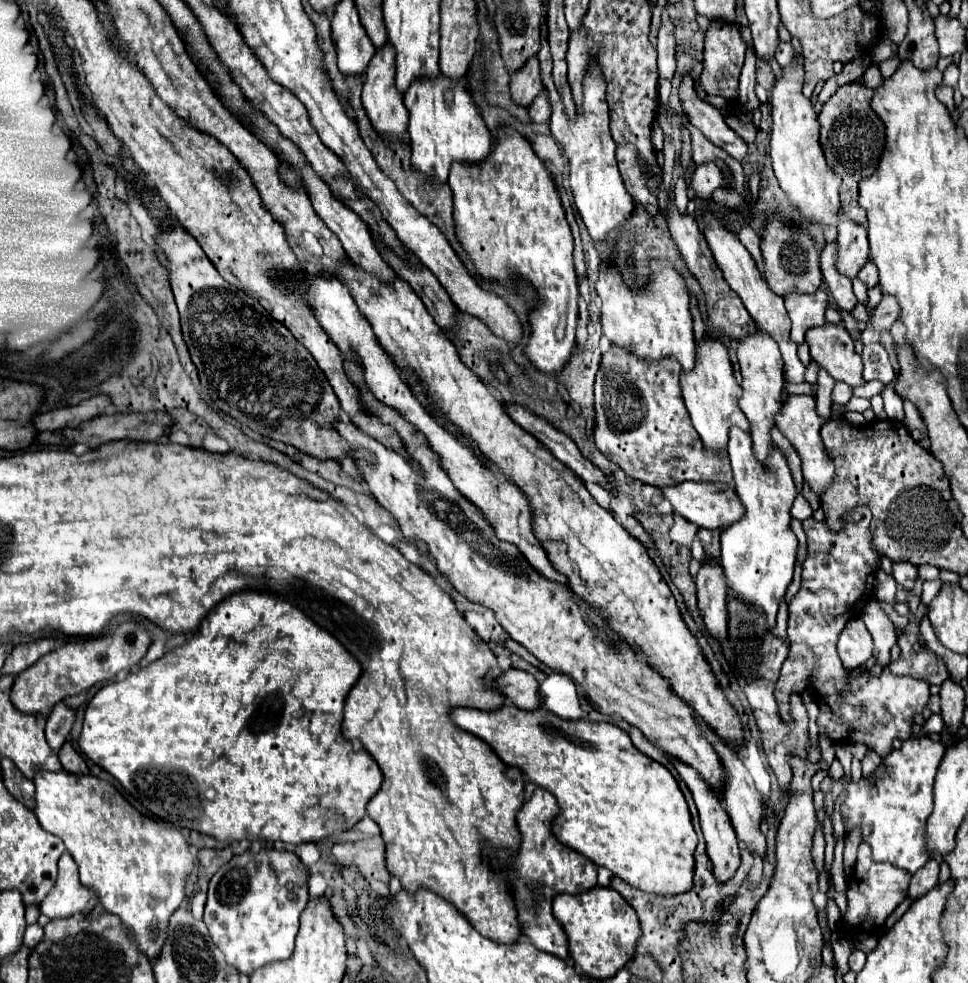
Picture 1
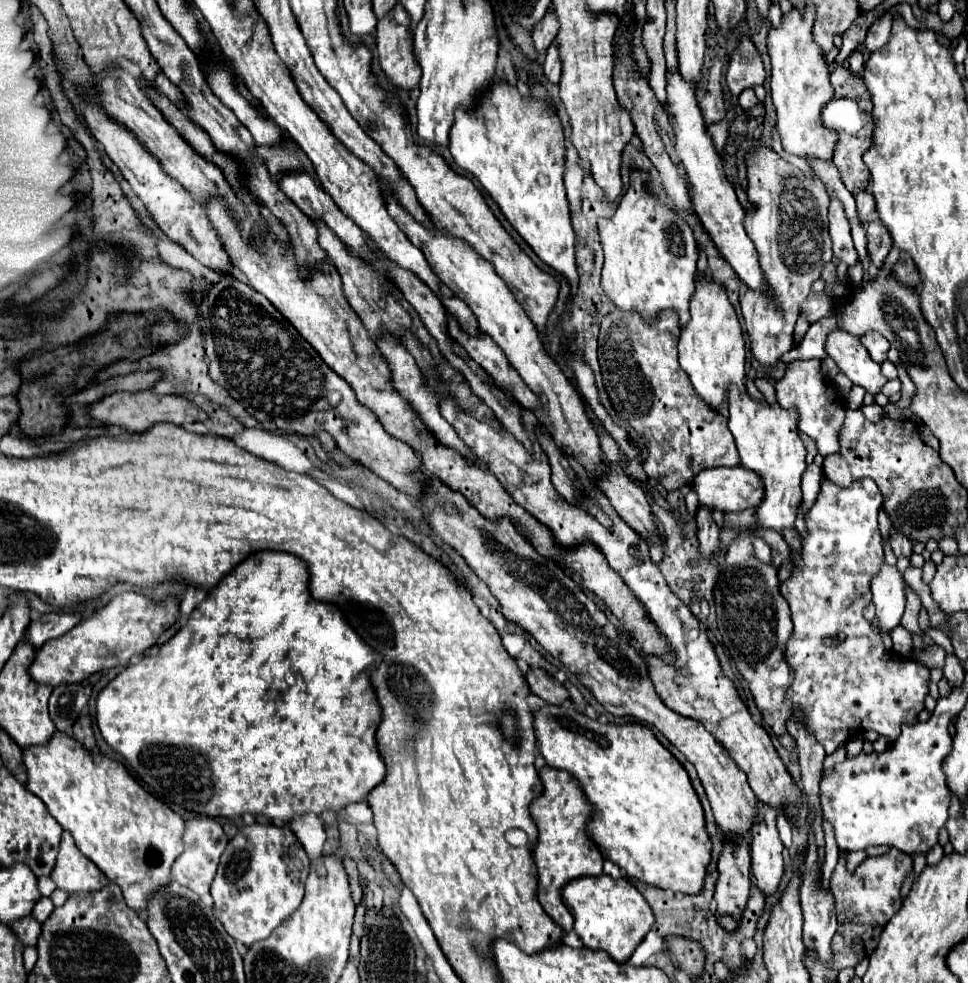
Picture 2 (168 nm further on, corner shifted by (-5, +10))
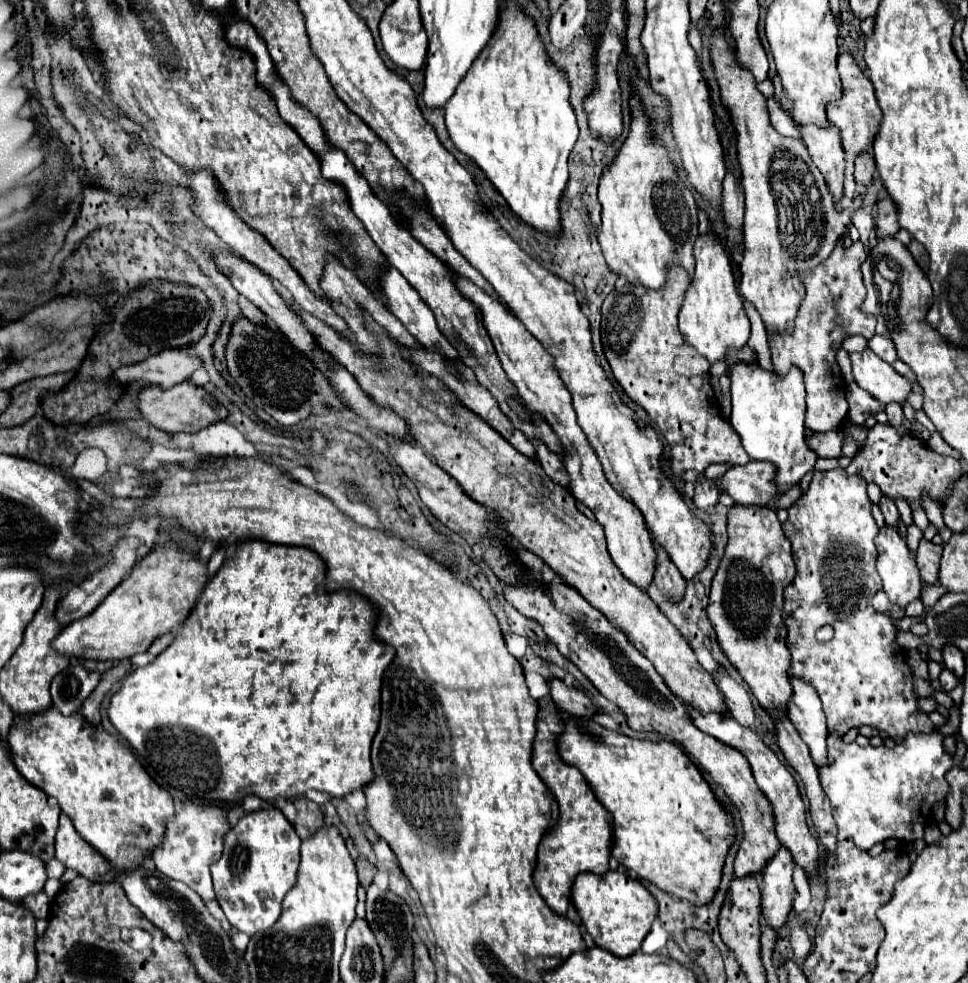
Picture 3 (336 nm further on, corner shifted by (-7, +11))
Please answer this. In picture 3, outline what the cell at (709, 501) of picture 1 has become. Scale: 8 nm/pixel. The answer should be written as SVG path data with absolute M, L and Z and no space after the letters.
M748 461L742 467L730 467L716 479L716 485L738 505L766 505L776 495L774 465Z

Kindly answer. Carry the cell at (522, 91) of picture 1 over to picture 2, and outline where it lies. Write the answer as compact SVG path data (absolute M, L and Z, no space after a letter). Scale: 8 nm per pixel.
M550 6L548 12L544 14L544 18L536 24L536 28L534 28L534 32L532 32L534 46L536 46L536 50L538 50L540 54L546 54L546 48L548 48L548 46L552 44L552 40L556 38L558 28L560 28L558 18L556 18L552 6Z

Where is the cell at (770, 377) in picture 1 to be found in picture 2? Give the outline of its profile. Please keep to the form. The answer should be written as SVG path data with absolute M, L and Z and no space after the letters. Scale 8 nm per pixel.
M758 146L756 150L752 150L752 152L748 152L746 154L746 170L748 170L748 190L746 190L746 194L748 194L748 204L750 204L750 210L746 212L746 216L744 216L744 230L746 230L746 234L748 234L748 238L754 242L754 246L756 246L756 250L758 250L758 254L760 254L760 268L762 268L762 272L764 272L764 280L766 280L766 284L768 284L768 290L750 290L750 288L746 288L746 292L740 296L740 306L742 306L742 314L744 314L744 322L746 322L746 330L748 330L748 338L750 338L750 348L752 348L752 354L754 354L754 358L756 360L760 360L762 362L762 366L766 366L766 368L770 368L770 366L774 366L778 360L780 360L780 356L784 354L784 352L788 352L790 348L792 348L792 344L794 344L794 324L796 324L796 320L798 320L798 314L800 314L800 304L806 300L806 296L810 294L810 286L812 286L812 282L814 280L818 280L820 278L820 272L822 272L822 268L832 260L832 240L830 240L830 234L828 234L828 192L826 192L826 188L824 188L824 184L820 182L820 178L814 174L812 178L808 178L804 172L800 172L796 166L792 166L788 160L784 160L780 154L776 154L772 148L768 148L768 146Z

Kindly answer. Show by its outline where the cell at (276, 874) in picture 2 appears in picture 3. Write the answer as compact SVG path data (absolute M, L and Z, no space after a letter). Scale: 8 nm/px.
M268 807L262 811L248 813L238 821L236 827L232 827L226 833L224 839L224 853L218 863L210 867L212 879L214 879L214 891L216 891L216 901L220 903L226 919L230 921L232 927L246 935L254 935L258 931L270 929L282 911L282 901L286 893L296 885L296 873L298 873L298 863L300 863L300 837L296 835L294 827L288 823L288 819L282 815L280 809Z

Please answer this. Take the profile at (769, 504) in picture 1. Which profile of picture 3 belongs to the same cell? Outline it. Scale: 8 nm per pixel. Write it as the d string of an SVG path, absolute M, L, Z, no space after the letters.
M738 363L730 371L732 411L730 425L742 439L742 447L756 461L768 461L776 467L778 493L786 493L798 485L800 479L812 471L818 455L808 449L804 439L804 411L806 391L800 369L790 369L786 377L768 373L758 363Z

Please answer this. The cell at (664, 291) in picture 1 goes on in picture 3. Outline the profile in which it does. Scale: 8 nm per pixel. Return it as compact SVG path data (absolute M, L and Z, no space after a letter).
M636 97L630 99L630 107L630 135L600 179L598 201L602 205L602 227L596 237L612 273L626 277L632 285L662 289L672 265L686 269L688 277L692 277L692 245L698 237L698 207L686 183L676 177L676 167L670 163L666 149L652 141L648 119Z

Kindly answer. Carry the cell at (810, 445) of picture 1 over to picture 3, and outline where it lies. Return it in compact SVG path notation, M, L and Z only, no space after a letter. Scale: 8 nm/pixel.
M842 243L836 245L834 253L818 265L810 277L804 279L806 297L800 305L798 317L786 327L786 335L770 337L770 353L776 375L786 375L790 367L798 367L804 373L806 383L806 429L814 433L840 431L848 417L846 403L846 385L840 375L840 367L836 363L832 343L844 341L848 335L862 335L870 339L874 335L876 321L874 317L866 317L858 305L862 305L866 297L866 289L862 283L860 265L864 263L866 253L862 243L854 243L848 251L844 251Z

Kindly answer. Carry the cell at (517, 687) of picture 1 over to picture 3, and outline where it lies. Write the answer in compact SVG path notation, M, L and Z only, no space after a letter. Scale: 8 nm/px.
M550 679L548 687L550 687L550 697L552 697L554 705L558 709L566 711L568 715L586 717L586 715L596 713L594 703L590 701L590 697L584 691L580 691L576 687L566 687L564 681L560 681L560 679Z

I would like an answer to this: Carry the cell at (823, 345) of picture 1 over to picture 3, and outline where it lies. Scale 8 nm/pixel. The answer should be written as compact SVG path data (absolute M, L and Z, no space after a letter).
M870 347L860 353L850 353L852 373L856 383L868 391L882 405L896 401L904 403L910 393L910 383L906 377L898 375L890 363L880 359Z

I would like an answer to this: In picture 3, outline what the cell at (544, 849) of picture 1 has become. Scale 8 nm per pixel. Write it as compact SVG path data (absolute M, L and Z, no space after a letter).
M546 695L538 701L540 713L538 713L538 733L534 739L534 751L532 751L532 765L540 779L546 783L546 787L552 791L552 795L558 801L560 817L556 825L542 837L538 845L538 863L534 869L534 883L538 893L544 897L548 907L556 915L568 913L568 901L570 901L570 887L574 883L574 877L578 873L590 871L596 875L602 875L608 871L608 859L610 859L610 839L612 839L612 817L602 807L602 803L594 797L592 789L584 781L582 773L576 767L566 765L556 751L556 735L562 731L562 717L552 703L552 699Z

